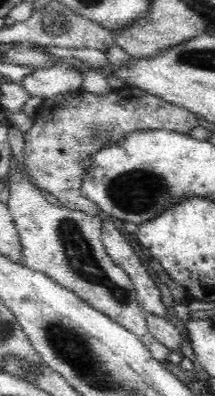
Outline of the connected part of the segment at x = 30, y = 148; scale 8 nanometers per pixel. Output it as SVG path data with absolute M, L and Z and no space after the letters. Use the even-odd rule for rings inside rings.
M133 87L113 89L109 94L87 93L79 88L43 101L32 128L24 133L27 174L39 190L55 195L61 207L98 216L98 205L83 197L82 181L92 155L105 144L120 142L137 130L166 129L189 134L199 125L199 117L162 97L145 94Z

